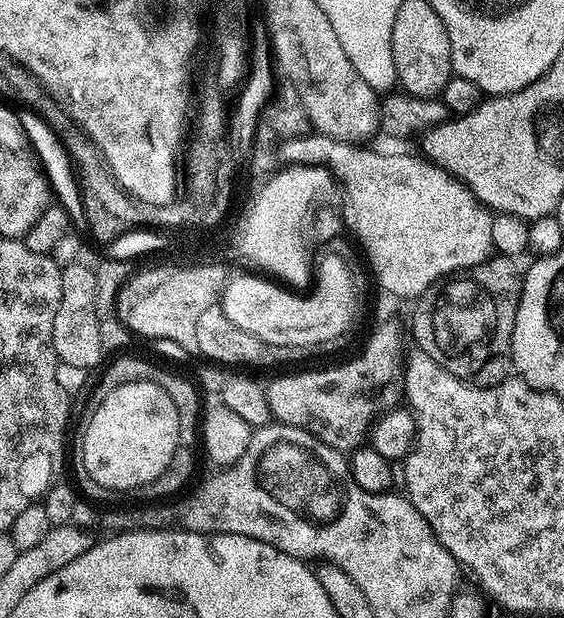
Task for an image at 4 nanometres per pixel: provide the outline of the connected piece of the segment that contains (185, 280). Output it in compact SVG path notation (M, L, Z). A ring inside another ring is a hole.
M155 265L148 266L147 271L145 269L139 269L135 273L138 276L135 282L129 285L123 283L118 291L117 318L119 322L127 319L124 327L136 336L139 334L144 335L147 339L168 339L169 342L176 343L181 350L186 351L188 356L197 357L197 323L199 323L199 319L206 314L206 311L223 310L223 288L227 286L227 280L223 277L223 274L212 271L158 271Z

